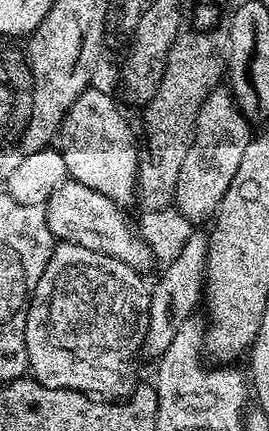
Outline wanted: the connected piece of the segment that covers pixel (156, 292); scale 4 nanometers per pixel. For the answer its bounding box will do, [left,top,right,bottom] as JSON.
[145,230,209,356]

